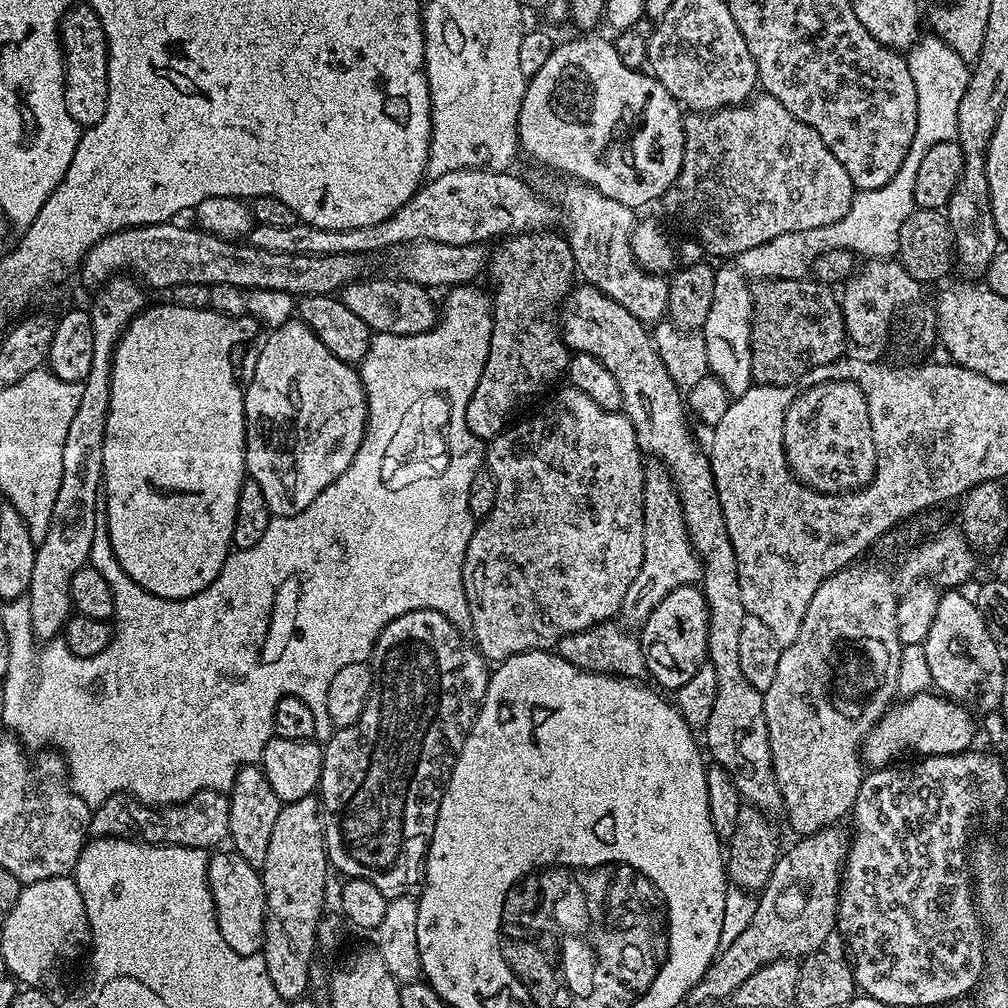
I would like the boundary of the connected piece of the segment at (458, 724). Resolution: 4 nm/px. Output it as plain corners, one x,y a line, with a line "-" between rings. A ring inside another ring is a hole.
414,610
410,614
402,614
402,618
394,618
394,622
387,624
382,634
378,634
376,644
372,648
370,657
370,667
374,677
372,693
358,722
345,728
335,729
332,737
323,745
324,757
322,758
318,799
320,814
324,817
324,841
328,851
329,865
335,871
337,868
344,878
365,879
366,882
370,882
382,892
388,901
403,896
412,896
421,887
428,848
432,845
434,826
438,818
440,803
444,797
444,788
454,770
454,762
458,762
458,754
466,742
468,732
472,729
472,724
480,709
480,703
484,701
484,695
488,689
489,665
479,651
467,639
464,641
460,636
463,636
461,629
454,627
441,612
434,610

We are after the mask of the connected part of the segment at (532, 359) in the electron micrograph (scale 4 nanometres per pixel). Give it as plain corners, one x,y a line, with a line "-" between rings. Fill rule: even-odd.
552,230
520,232
517,236
501,239
495,245
496,252
494,248
491,253
490,272
492,268
492,280
496,283
496,293
491,293
490,296
492,302
490,350
484,354
482,378
478,378
478,386
474,386
474,394
470,394
470,402
466,406
466,426
470,434
474,434
479,440
491,441
493,436
504,431
517,415
515,412
523,404
530,403
535,396
543,397
557,383
555,380
559,376
561,379
568,371
570,349
564,345
564,338
560,334
554,313
567,300
578,273
574,254
570,250
567,239
563,235
555,236
554,233
555,231

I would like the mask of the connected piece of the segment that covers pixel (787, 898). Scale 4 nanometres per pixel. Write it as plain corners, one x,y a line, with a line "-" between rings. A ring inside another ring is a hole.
843,827
823,828
809,836
799,837
789,848
785,847
776,858
776,865
766,882
766,886
758,893
760,901
748,920
748,925
717,952
712,965
702,974
702,978
692,987
690,1000
696,1004
704,1004
707,1000
720,1000
731,997
733,992
754,974
754,970
762,970
775,960
785,958
803,958
812,952
819,952
825,947
827,940
836,932
836,905
840,895
840,881
844,870
844,860
848,857
848,841
850,839

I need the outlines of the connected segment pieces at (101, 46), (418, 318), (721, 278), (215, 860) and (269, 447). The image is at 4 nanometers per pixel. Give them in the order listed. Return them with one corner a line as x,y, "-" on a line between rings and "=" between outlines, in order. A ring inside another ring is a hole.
87,2
73,3
60,21
60,46
64,50
64,101
66,110
81,126
96,124
106,114
108,97
108,43
98,14
=
361,278
353,284
340,289
338,298
346,306
346,310
358,314
362,322
371,328
373,333
409,336
429,332
438,323
438,304
432,301
433,293
421,284
415,284
403,278
396,280
367,280
=
716,268
714,298
711,299
710,314
702,329
706,342
706,362
711,375
726,386
729,397
746,394
754,387
752,378
752,289
749,277
739,268
=
234,850
227,851
217,851
208,857
208,889
214,902
218,930
226,946
230,946
234,954
254,956
264,946
264,882
261,873
250,866
246,858
242,858
=
291,318
267,334
268,337
263,337
264,345
258,348
254,378
244,388
244,462
247,475
258,482
262,498
266,498
269,513
293,516
306,510
306,506
354,462
354,454
358,454
358,446
362,446
368,425
368,399
359,371
334,358
314,330
299,318

